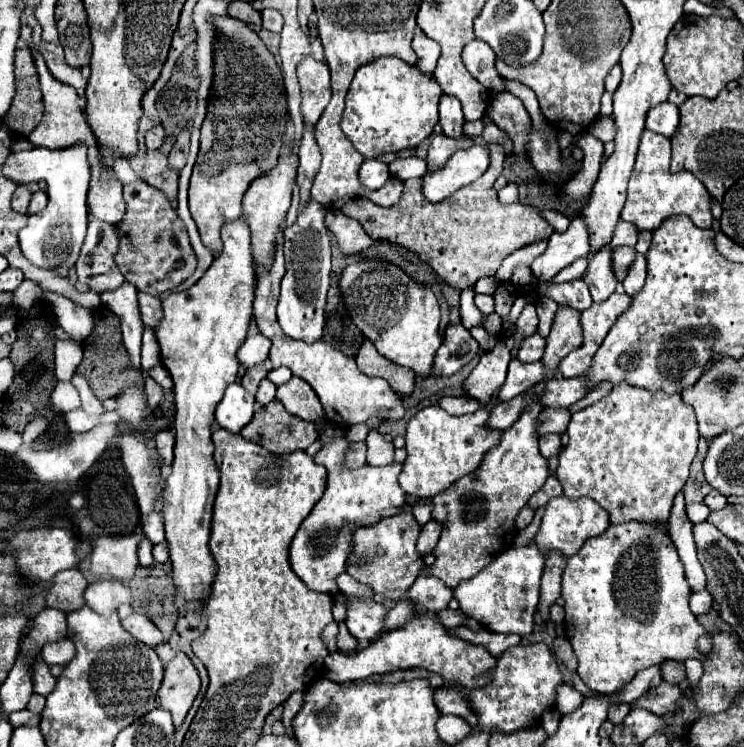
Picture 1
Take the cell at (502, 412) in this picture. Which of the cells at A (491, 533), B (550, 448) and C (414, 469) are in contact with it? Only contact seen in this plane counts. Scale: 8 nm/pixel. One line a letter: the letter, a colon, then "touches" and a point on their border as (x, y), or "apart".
A: touches (518, 416)
B: apart
C: touches (490, 428)

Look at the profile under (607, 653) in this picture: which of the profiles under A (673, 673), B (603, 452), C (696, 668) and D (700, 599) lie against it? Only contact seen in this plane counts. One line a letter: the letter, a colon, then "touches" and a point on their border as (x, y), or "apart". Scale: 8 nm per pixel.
A: touches (673, 660)
B: touches (638, 521)
C: touches (692, 658)
D: touches (689, 605)

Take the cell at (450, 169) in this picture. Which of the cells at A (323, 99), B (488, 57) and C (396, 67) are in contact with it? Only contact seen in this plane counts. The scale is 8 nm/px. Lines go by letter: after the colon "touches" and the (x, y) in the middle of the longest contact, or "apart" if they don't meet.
A: apart
B: apart
C: apart

